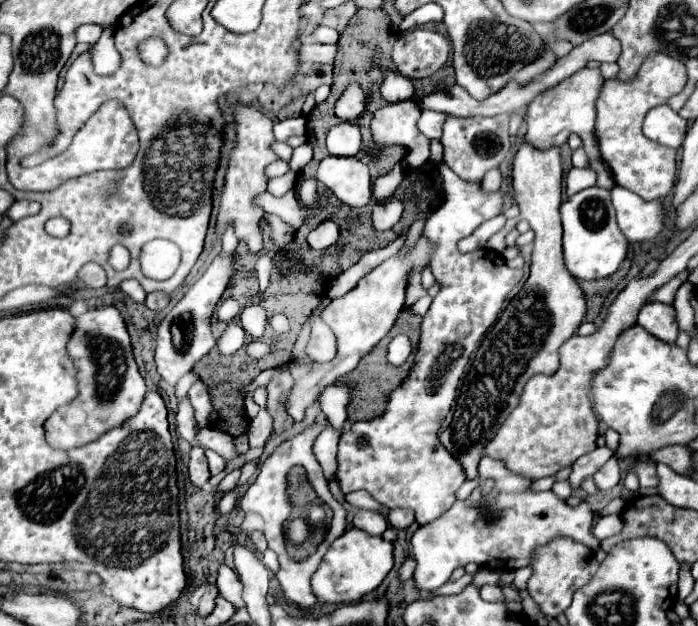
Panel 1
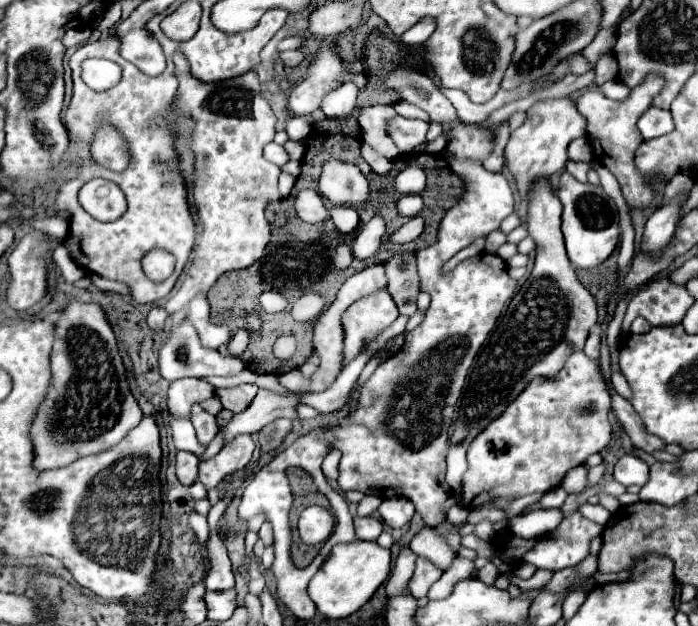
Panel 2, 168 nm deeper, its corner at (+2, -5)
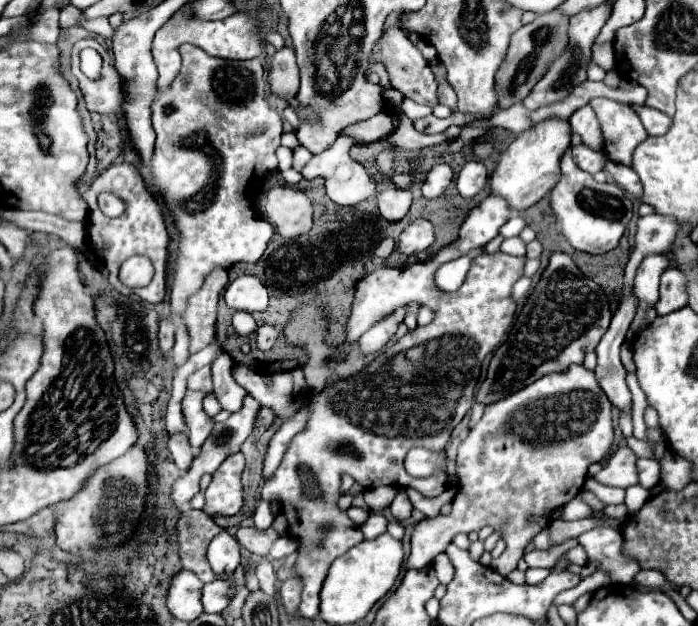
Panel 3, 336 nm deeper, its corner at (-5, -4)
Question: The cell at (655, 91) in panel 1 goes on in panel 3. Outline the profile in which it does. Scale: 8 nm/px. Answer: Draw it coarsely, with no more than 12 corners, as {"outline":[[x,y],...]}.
{"outline":[[594,98],[606,158],[630,166],[648,138],[636,110]]}

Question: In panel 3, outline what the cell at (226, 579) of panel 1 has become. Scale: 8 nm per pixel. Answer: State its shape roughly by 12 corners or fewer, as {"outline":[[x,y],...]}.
{"outline":[[226,528],[210,542],[216,576],[240,564],[240,544]]}

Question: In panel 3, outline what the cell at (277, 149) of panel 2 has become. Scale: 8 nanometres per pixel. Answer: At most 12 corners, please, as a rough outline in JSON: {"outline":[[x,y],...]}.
{"outline":[[280,146],[276,150],[280,172],[292,166],[292,150]]}

